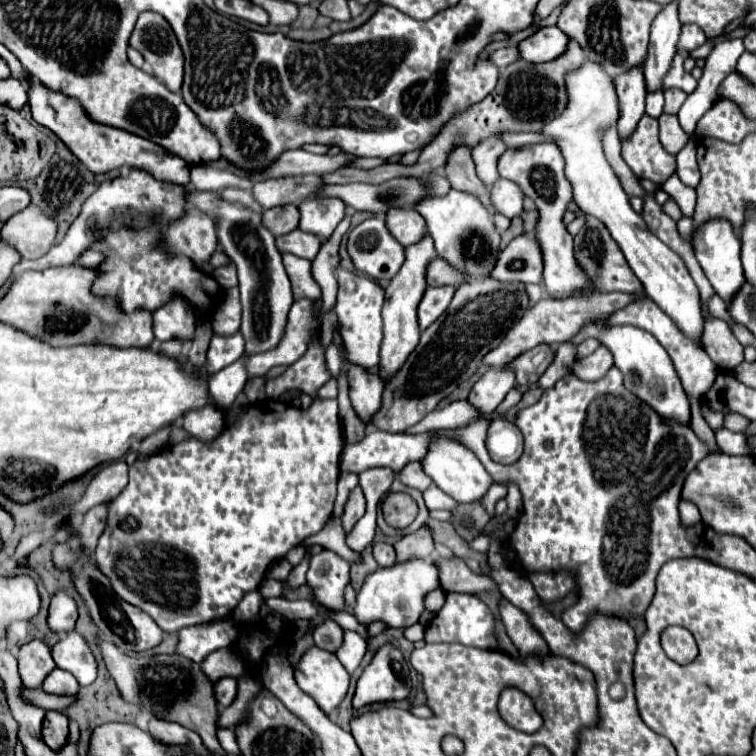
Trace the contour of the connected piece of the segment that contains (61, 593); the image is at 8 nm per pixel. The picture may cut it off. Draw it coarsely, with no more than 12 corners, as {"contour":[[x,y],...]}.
{"contour":[[57,590],[49,606],[49,628],[69,632],[77,622],[77,602]]}

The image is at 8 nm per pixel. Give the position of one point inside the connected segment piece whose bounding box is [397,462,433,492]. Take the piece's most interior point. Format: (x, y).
(413, 476)

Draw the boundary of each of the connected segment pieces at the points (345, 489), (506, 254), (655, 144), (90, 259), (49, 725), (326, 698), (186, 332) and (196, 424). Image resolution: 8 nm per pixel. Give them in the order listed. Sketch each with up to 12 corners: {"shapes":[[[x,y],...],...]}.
{"shapes":[[[341,474],[333,518],[341,518],[351,490],[357,486],[355,474]],[[517,236],[499,252],[497,280],[543,282],[541,246]],[[641,118],[621,154],[637,178],[663,184],[675,156],[659,142],[659,124]],[[95,248],[85,250],[75,264],[85,268],[97,268],[103,260]],[[49,710],[43,722],[43,740],[61,750],[69,738],[69,718]],[[313,646],[297,686],[331,716],[349,688],[333,652]],[[181,298],[153,312],[159,342],[191,340],[195,314]],[[213,406],[191,410],[183,428],[201,440],[221,432],[223,414]]]}

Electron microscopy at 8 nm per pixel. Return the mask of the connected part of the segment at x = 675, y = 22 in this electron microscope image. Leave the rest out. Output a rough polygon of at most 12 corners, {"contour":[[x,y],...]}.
{"contour":[[677,2],[651,24],[643,64],[647,92],[663,90],[677,54]]}

